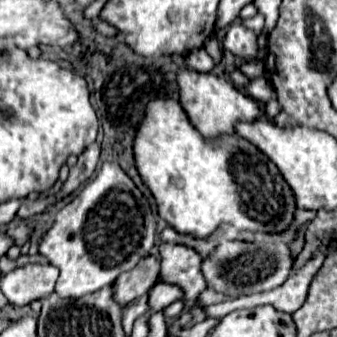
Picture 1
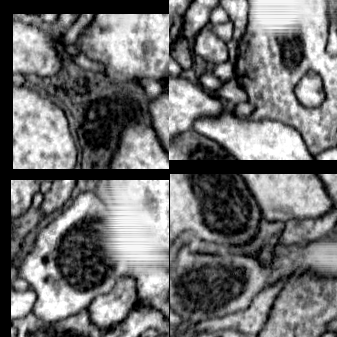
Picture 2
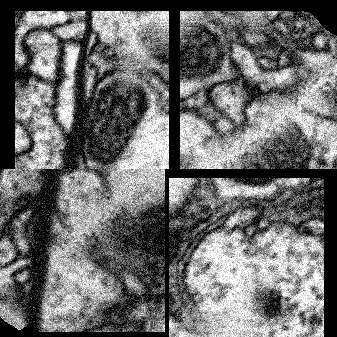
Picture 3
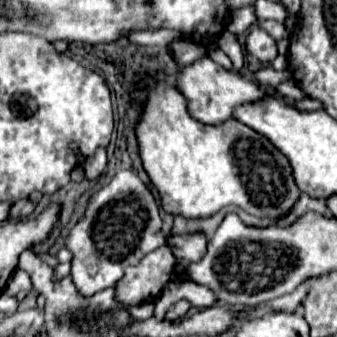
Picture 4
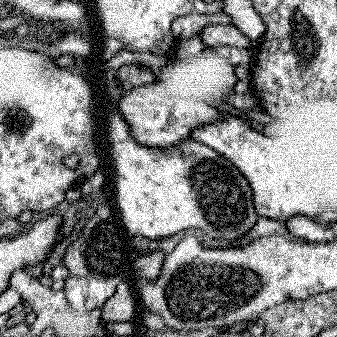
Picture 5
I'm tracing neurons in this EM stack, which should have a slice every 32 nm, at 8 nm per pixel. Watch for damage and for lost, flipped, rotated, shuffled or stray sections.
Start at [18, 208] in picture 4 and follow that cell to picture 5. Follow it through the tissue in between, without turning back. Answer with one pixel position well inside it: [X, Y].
[11, 227]

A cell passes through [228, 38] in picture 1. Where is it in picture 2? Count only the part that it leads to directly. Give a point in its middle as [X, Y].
[212, 49]

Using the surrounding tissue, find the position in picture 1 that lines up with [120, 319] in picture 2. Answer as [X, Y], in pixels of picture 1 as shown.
[139, 297]

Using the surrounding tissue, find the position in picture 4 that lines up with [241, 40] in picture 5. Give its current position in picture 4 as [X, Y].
[282, 15]

